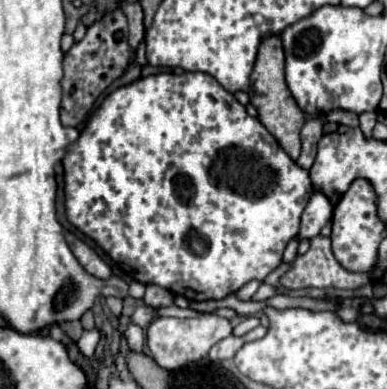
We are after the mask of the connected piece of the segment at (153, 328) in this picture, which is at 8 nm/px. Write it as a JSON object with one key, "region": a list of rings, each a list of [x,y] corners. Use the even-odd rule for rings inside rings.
{"region":[[[201,315],[201,317],[191,317],[191,319],[177,319],[177,317],[159,317],[153,319],[151,325],[147,327],[147,345],[151,349],[153,359],[157,361],[159,367],[167,371],[181,369],[189,363],[201,361],[207,357],[209,349],[231,335],[231,323],[225,317],[219,315]]]}

